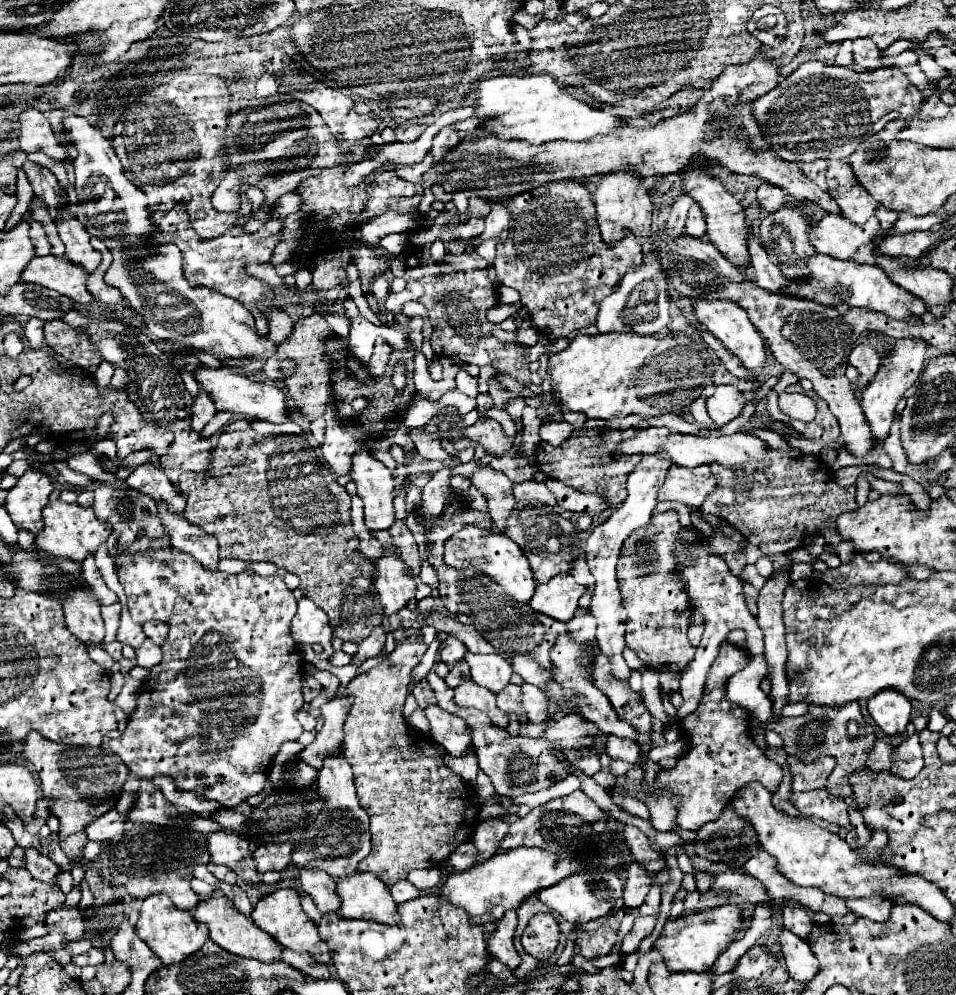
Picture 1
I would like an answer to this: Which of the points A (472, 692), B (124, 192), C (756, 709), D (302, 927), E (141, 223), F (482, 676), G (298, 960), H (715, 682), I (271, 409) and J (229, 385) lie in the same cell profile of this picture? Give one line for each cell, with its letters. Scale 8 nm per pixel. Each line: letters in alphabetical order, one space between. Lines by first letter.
A
B E
C
D
F
G
H
I J

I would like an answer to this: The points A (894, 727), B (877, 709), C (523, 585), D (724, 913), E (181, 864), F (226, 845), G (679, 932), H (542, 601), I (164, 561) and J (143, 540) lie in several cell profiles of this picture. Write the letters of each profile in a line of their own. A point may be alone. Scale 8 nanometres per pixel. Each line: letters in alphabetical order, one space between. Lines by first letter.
A B
C
D G
E
F
H
I
J

